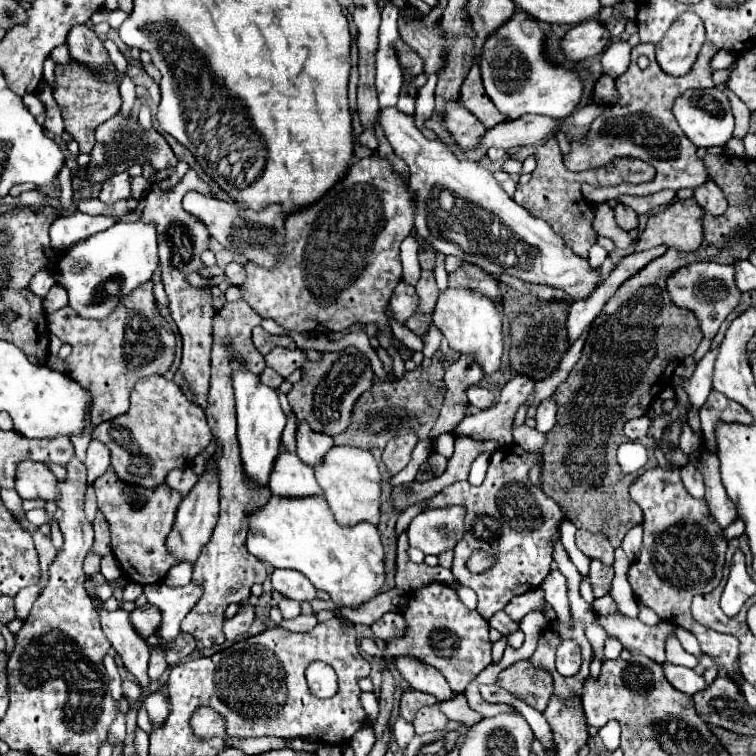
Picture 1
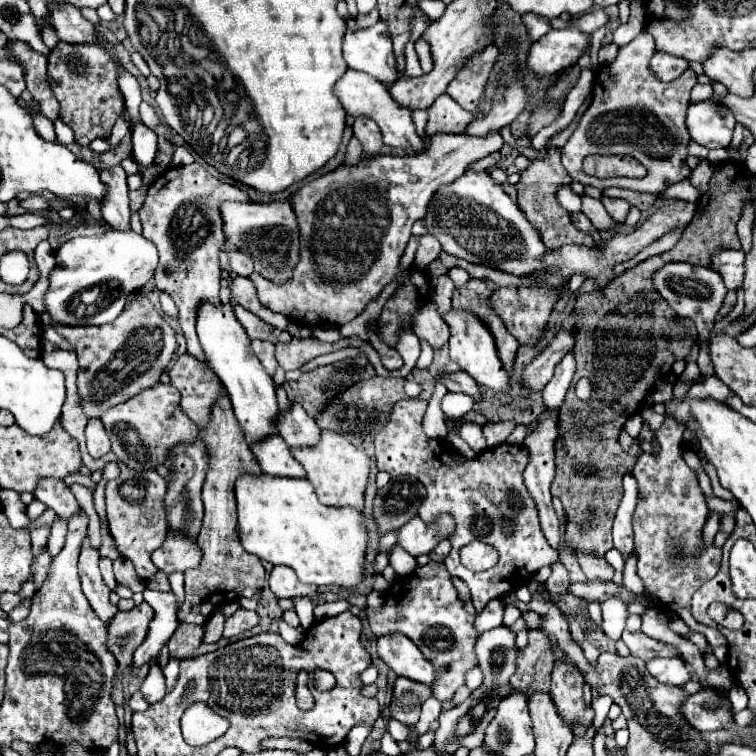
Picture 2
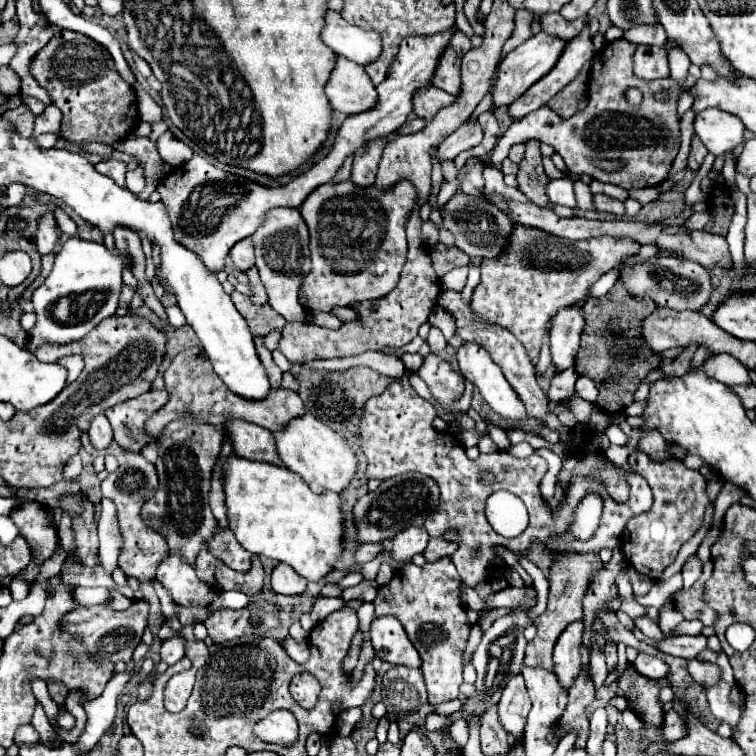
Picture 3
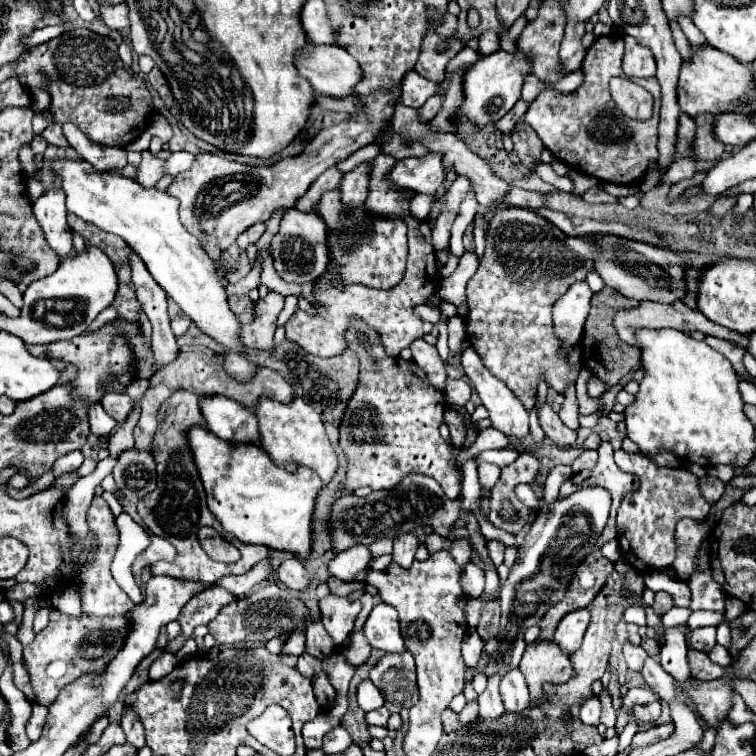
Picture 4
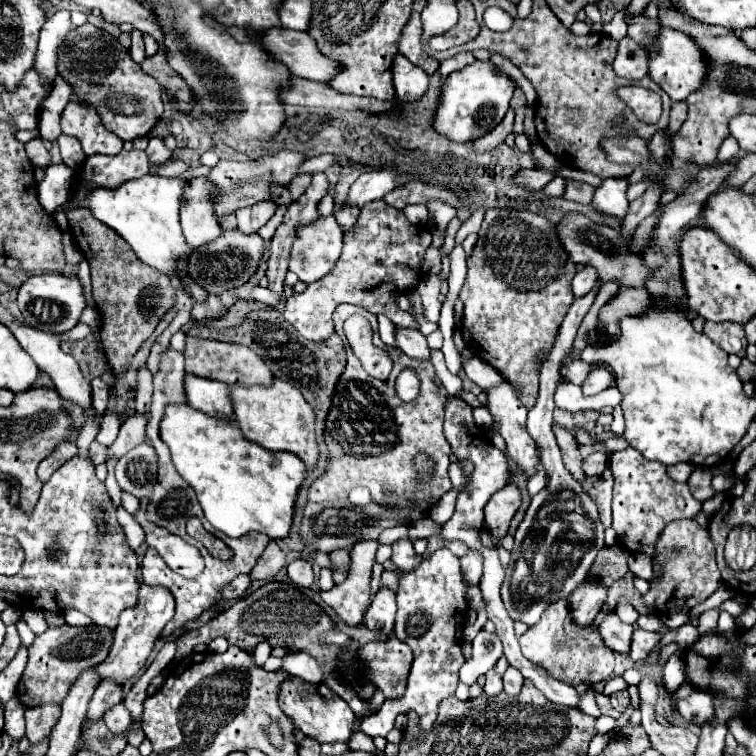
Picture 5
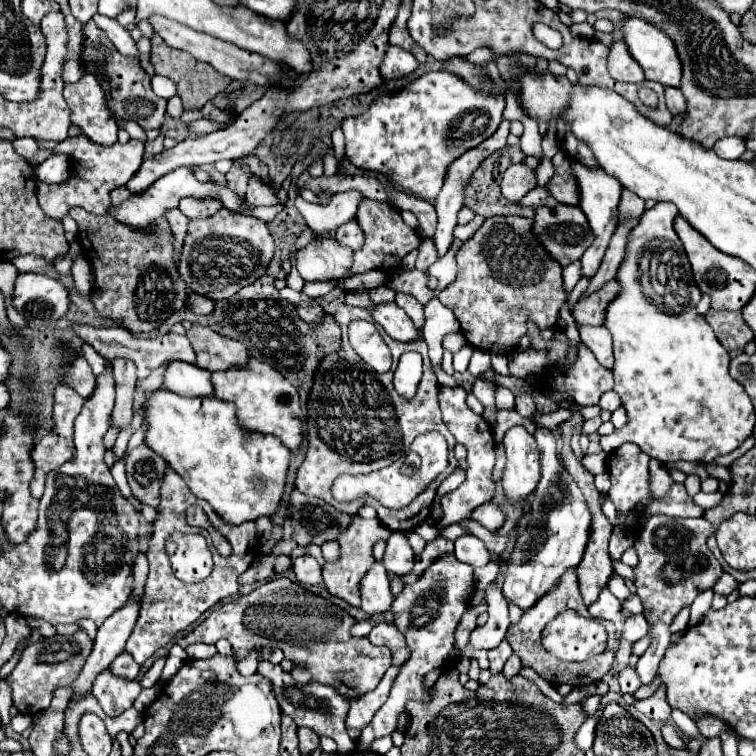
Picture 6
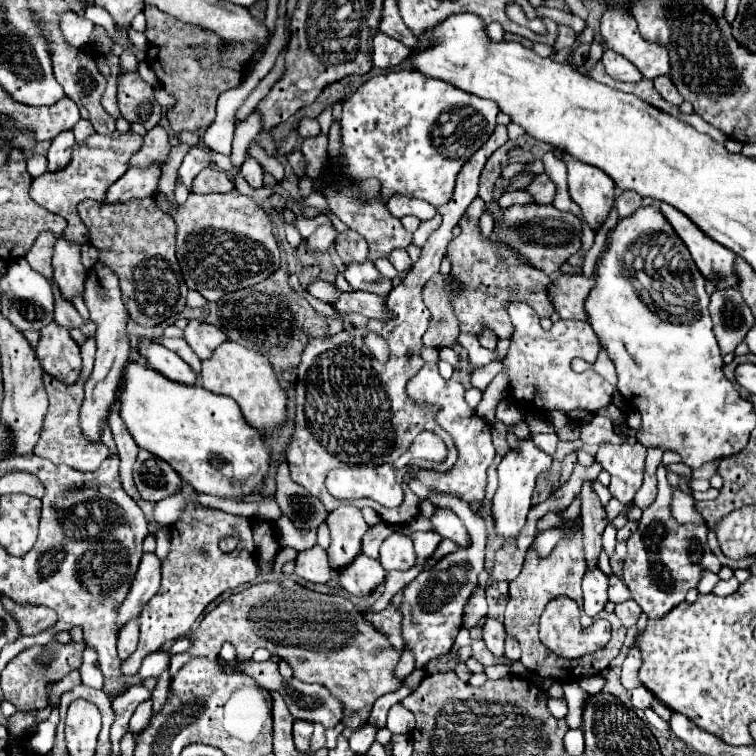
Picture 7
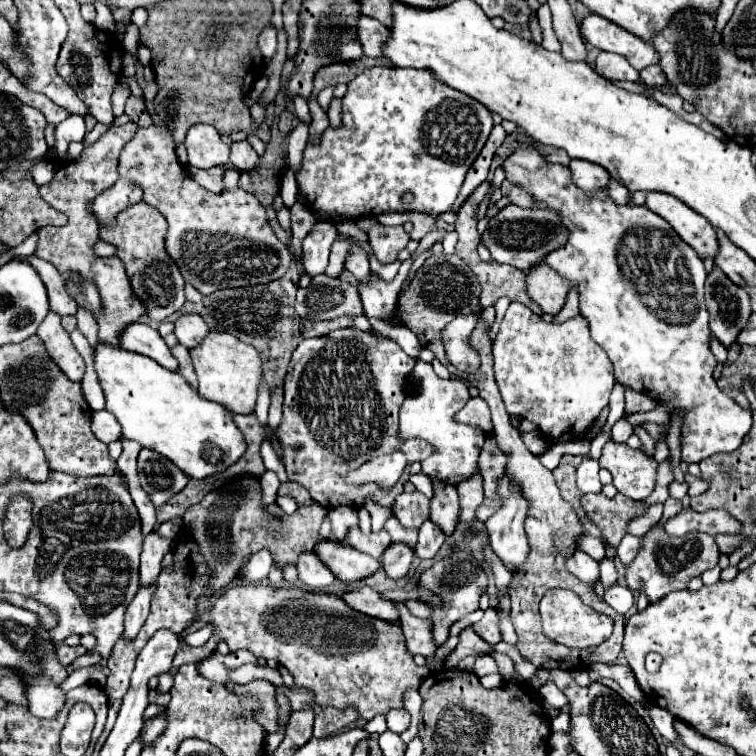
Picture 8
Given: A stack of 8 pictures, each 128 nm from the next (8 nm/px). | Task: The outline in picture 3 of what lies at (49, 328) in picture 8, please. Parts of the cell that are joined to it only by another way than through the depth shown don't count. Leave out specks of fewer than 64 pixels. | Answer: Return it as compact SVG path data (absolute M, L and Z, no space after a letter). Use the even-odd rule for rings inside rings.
M150 390L138 398L108 408L104 414L112 424L118 446L130 452L142 452L146 444L154 444L156 438L146 434L146 422L168 402L168 398L166 390Z

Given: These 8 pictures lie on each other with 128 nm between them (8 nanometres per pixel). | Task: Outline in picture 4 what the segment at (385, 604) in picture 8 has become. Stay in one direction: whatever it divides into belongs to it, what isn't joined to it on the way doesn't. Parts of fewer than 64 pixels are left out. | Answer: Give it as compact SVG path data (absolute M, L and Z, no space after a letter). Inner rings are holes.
M410 652L386 654L372 670L370 680L382 692L386 708L398 714L402 708L412 708L418 702L416 666Z

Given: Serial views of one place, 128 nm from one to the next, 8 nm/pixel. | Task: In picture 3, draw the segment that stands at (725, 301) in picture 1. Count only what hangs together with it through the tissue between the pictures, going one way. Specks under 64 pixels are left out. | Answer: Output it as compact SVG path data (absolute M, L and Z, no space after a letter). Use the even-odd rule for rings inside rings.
M652 256L644 264L636 264L634 268L624 268L618 278L632 294L636 296L650 296L658 306L666 306L672 310L700 310L708 300L712 292L710 284L710 272L686 258L678 256ZM712 356L712 358L706 358L704 362L704 372L722 382L722 384L728 384L728 386L736 386L736 384L750 384L750 378L748 378L748 370L744 368L744 372L736 372L736 362L732 356Z

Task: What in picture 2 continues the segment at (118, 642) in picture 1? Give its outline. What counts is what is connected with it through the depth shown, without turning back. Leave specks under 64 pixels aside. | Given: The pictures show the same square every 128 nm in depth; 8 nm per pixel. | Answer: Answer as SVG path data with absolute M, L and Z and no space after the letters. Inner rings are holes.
M86 540L84 550L80 552L80 562L78 562L78 570L80 570L80 578L82 578L82 590L84 590L84 596L88 598L90 606L92 606L92 610L98 614L98 618L104 622L104 626L108 626L110 620L114 618L114 614L118 612L118 606L110 604L110 600L108 600L110 590L100 576L98 558L100 558L98 550L92 550L88 540Z

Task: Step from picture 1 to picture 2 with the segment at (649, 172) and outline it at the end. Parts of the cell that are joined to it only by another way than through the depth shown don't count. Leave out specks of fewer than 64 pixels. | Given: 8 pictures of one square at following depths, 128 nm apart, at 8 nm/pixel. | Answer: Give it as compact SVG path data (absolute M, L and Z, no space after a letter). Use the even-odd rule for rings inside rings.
M551 148L547 151L543 159L533 160L530 162L530 166L520 174L522 180L516 184L518 206L524 210L524 214L528 214L528 218L532 218L532 222L536 222L536 228L542 232L544 244L548 248L560 248L566 244L580 244L580 246L592 248L592 244L594 244L592 234L578 230L570 220L570 212L566 212L556 200L558 188L572 184L572 180L568 178L568 172L562 166L561 149ZM626 154L588 156L584 172L598 176L598 178L612 178L612 176L642 178L642 176L646 176L646 168L640 162L636 162L636 158L626 156Z

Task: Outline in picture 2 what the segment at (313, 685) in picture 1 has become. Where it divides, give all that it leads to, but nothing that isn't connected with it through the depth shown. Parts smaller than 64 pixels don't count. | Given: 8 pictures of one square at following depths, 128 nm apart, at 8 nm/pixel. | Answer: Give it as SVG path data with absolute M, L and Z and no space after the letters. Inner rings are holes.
M316 670L314 672L314 686L318 692L324 692L324 690L328 692L334 688L334 684L336 684L336 680L334 680L332 672L328 672L328 670Z

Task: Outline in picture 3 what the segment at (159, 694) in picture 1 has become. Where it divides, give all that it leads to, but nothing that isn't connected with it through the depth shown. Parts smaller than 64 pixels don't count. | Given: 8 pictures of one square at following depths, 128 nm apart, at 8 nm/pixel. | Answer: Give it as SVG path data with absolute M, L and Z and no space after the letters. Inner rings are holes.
M168 638L160 646L160 656L168 666L174 666L178 660L184 658L184 640Z

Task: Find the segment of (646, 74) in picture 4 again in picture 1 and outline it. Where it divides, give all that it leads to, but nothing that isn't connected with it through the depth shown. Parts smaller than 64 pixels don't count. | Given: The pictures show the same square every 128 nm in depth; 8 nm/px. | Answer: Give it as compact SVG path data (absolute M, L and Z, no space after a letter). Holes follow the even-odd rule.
M692 12L680 14L656 44L656 60L660 68L670 76L684 76L696 62L704 40L704 24L700 18Z

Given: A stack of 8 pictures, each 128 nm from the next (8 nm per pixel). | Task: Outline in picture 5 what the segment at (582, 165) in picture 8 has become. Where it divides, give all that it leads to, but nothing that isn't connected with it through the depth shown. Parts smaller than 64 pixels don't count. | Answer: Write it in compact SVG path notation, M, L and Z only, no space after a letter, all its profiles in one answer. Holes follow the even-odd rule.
M608 178L602 182L600 188L596 188L592 206L598 212L616 216L616 218L624 218L624 214L628 212L628 198L626 198L626 188L628 188L628 180L626 178ZM586 266L584 270L580 270L572 280L574 298L586 296L592 290L592 286L596 284L596 278L598 278L598 274L596 274L596 270L592 270L592 266Z

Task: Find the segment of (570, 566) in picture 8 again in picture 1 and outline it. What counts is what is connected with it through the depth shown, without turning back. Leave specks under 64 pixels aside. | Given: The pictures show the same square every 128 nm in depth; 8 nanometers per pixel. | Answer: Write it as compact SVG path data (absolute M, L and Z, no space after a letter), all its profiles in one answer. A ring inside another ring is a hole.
M664 664L664 668L666 668L666 678L668 678L668 682L670 682L676 690L680 690L680 692L684 692L684 694L694 696L694 694L702 692L702 690L708 686L708 684L704 682L704 678L702 678L700 674L696 674L694 670L690 670L690 668L674 666L674 664Z

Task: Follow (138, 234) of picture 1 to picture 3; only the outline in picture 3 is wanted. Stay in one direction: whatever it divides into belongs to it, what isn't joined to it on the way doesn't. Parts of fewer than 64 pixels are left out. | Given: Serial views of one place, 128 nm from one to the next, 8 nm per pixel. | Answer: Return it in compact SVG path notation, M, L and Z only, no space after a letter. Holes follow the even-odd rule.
M78 236L68 238L56 252L54 268L40 288L34 290L32 304L36 308L36 326L30 330L26 348L34 352L44 342L68 344L84 338L96 324L116 314L122 290L122 270L132 266L126 250L108 250L104 244L88 242Z

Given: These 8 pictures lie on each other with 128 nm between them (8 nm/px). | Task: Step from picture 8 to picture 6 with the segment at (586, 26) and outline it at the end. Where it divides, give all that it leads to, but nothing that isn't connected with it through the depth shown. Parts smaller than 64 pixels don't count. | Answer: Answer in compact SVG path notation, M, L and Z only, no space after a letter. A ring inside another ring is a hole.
M624 18L622 24L624 24L624 42L630 54L634 56L634 60L642 66L646 80L654 80L654 82L660 82L662 86L678 88L682 80L682 62L680 62L680 56L676 52L672 38L664 30L656 28L654 24L642 18Z

